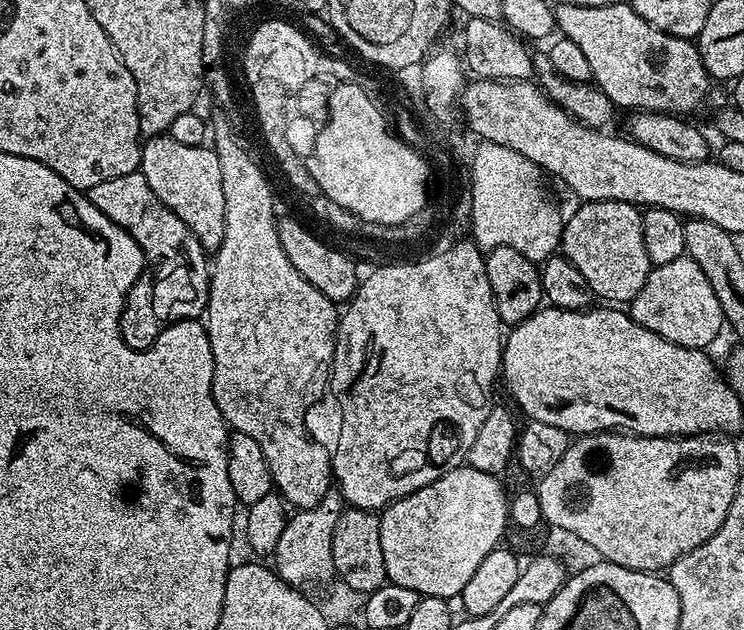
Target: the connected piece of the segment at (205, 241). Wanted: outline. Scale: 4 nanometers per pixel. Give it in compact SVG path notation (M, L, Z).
M167 134L143 141L138 171L150 182L150 190L167 208L182 218L194 238L206 250L219 248L224 237L226 202L222 198L222 170L218 167L218 154L211 147L186 146L174 142Z

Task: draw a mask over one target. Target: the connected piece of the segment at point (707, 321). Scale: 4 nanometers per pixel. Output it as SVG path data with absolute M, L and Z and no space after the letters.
M687 256L674 258L674 262L666 262L653 267L646 278L646 286L638 290L636 297L630 301L630 315L634 322L646 326L646 330L654 330L662 338L687 348L707 349L720 336L720 328L725 327L722 306L718 306L718 297L706 282L706 274Z

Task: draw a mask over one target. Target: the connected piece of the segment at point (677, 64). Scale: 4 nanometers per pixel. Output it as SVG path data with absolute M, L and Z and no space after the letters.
M631 3L610 6L555 5L556 27L563 39L575 42L590 61L592 80L617 109L665 112L691 117L708 96L710 77L692 40L666 34L632 9Z

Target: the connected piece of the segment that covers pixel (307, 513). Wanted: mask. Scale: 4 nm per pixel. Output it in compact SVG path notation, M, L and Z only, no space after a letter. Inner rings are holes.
M330 490L312 508L302 508L293 511L285 519L282 538L278 538L278 546L274 553L274 571L294 588L303 589L308 584L320 577L332 567L332 535L334 522L345 510L344 497L339 491Z

